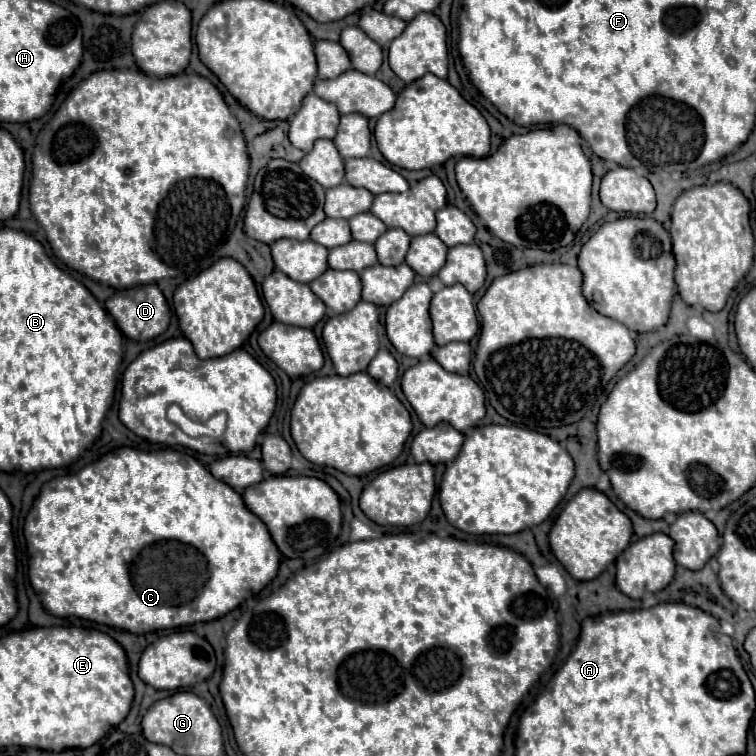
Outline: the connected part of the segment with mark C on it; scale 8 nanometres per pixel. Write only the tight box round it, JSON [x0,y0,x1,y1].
[24,448,280,634]

